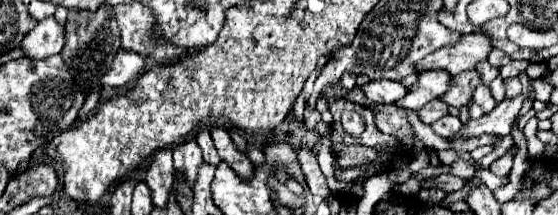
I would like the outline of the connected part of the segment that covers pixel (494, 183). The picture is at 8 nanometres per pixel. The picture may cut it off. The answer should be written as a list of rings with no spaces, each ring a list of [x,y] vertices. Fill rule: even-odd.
[[[475,161],[473,162],[475,166],[474,176],[479,177],[481,181],[492,191],[506,185],[509,182],[509,175],[496,176],[489,169],[481,169]]]

